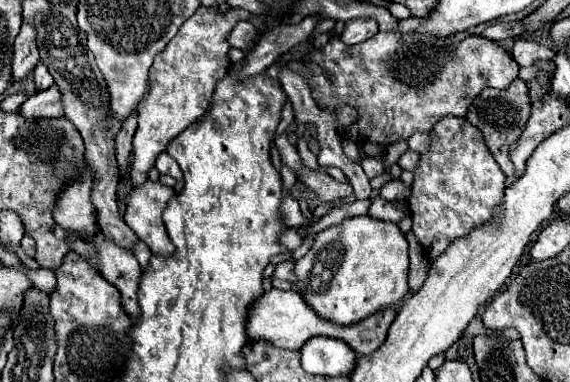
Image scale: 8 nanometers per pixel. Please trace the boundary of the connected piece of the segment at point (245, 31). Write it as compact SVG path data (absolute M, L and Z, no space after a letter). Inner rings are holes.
M237 22L231 34L227 36L231 48L249 48L253 44L253 38L257 36L257 30L253 28L251 22Z

